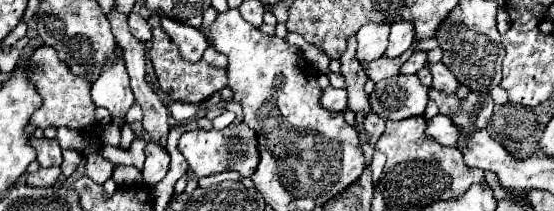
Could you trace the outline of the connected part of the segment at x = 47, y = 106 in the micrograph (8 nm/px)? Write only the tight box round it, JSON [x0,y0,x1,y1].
[27,45,95,133]

